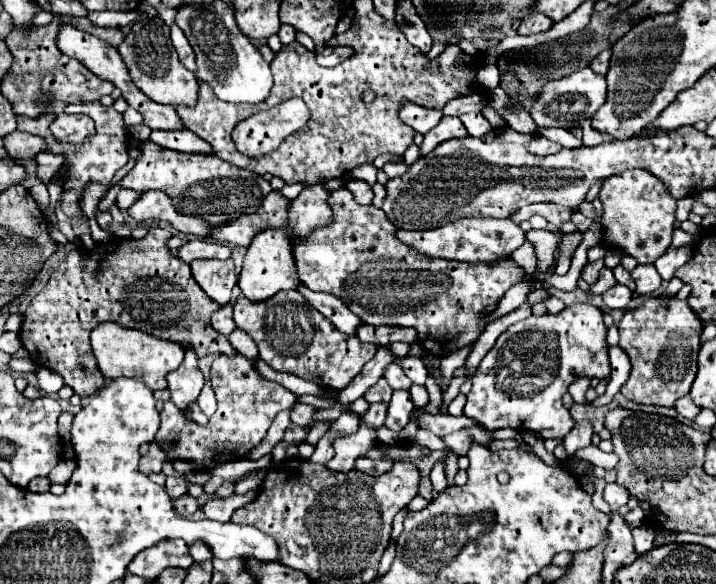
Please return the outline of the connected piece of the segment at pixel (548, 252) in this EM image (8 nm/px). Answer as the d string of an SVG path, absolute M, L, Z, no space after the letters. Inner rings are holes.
M530 229L526 233L526 239L534 243L536 247L536 257L538 257L538 269L540 271L546 271L550 265L552 265L552 255L554 255L554 249L556 249L556 235L550 233L550 231L536 231L536 229Z

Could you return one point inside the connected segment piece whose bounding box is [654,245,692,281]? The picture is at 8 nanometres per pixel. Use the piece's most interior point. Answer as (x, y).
(673, 259)

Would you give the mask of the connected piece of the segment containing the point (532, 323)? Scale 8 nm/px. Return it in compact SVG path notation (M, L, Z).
M590 303L568 305L558 315L548 315L548 313L540 317L532 315L520 321L520 327L512 327L504 331L496 339L494 347L482 359L480 367L474 373L474 387L468 393L468 403L464 407L466 415L474 417L488 429L512 427L512 429L540 433L544 439L564 439L572 431L576 421L562 405L562 395L568 391L572 379L580 375L596 377L596 379L610 375L606 349L608 343L606 343L606 325L602 321L602 311L598 307L592 307Z

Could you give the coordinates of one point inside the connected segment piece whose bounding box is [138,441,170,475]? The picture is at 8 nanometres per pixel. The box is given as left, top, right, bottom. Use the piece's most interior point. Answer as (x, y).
(152, 463)

